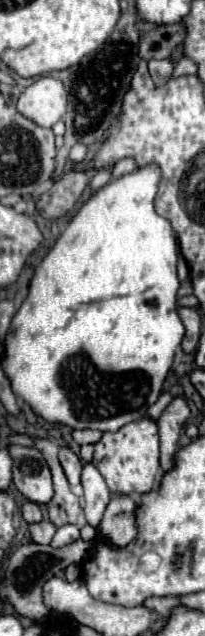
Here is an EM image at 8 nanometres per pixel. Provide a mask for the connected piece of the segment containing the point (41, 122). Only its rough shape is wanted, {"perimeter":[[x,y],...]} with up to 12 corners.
{"perimeter":[[41,76],[19,96],[17,110],[51,128],[67,110],[63,82]]}

